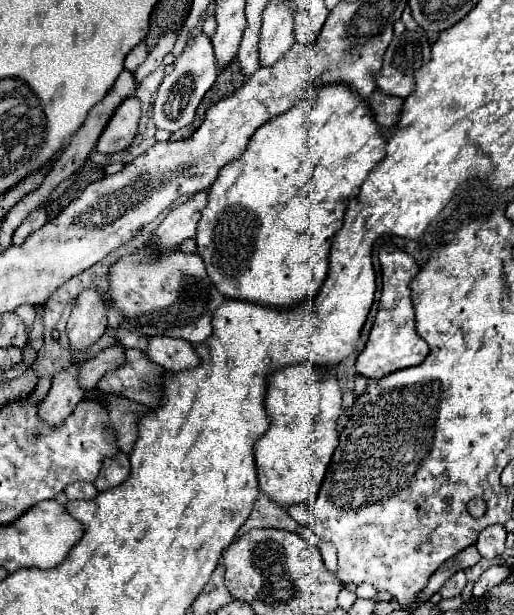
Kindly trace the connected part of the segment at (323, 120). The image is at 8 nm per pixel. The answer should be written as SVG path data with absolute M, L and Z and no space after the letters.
M325 86L317 92L317 96L313 96L313 100L303 100L303 102L295 104L289 112L275 116L265 126L261 126L253 134L253 138L249 140L243 154L239 158L235 158L233 162L229 162L225 168L221 168L217 180L209 188L209 202L207 202L207 208L203 210L203 218L201 218L199 228L197 228L197 236L195 236L197 252L203 258L203 262L207 266L207 274L213 280L213 284L217 286L217 290L225 298L251 300L251 302L267 304L267 306L293 306L293 304L299 304L299 302L313 298L317 294L317 290L321 288L325 276L327 276L327 268L329 268L327 258L329 258L331 238L343 226L345 208L347 208L349 200L355 198L355 194L359 192L367 174L375 168L375 164L383 156L385 156L385 138L381 134L381 128L371 118L371 112L369 112L365 100L357 98L357 94L353 94L345 86Z

